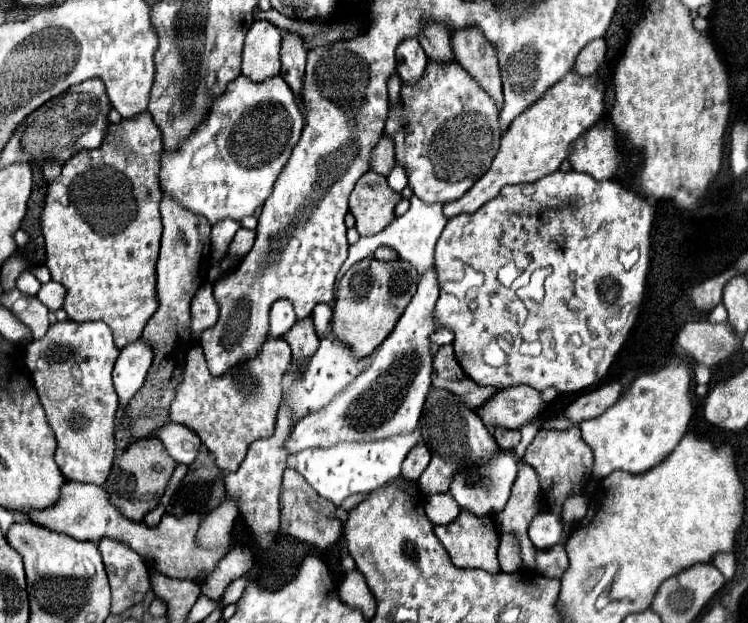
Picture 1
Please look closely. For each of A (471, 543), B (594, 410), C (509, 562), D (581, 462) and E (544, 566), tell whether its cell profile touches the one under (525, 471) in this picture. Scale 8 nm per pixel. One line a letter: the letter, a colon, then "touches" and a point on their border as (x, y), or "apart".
A: touches (495, 525)
B: apart
C: touches (517, 546)
D: touches (538, 477)
E: touches (534, 559)

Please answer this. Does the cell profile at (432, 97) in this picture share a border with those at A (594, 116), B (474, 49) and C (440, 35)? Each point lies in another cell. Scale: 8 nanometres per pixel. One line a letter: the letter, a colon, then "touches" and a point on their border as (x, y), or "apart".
A: touches (484, 172)
B: touches (478, 84)
C: touches (442, 63)

